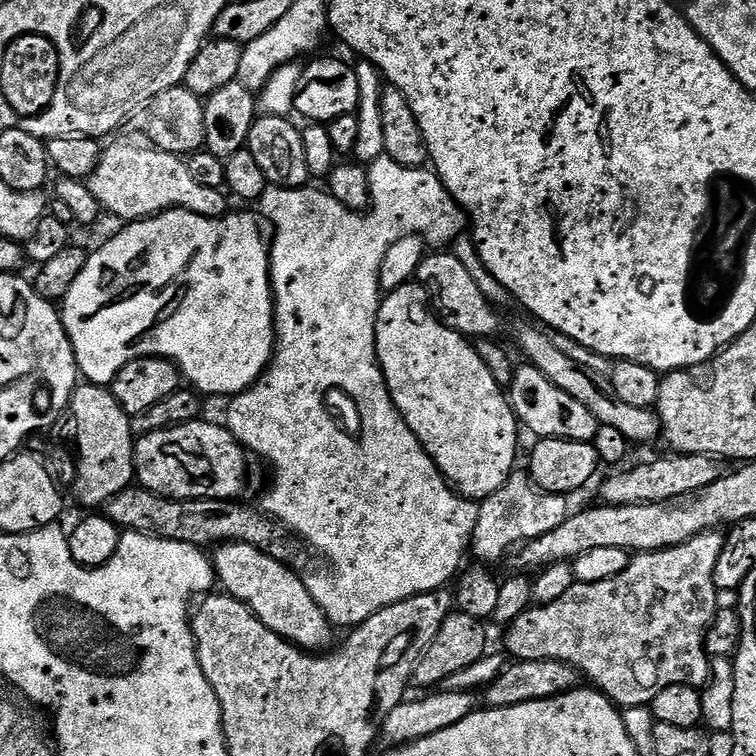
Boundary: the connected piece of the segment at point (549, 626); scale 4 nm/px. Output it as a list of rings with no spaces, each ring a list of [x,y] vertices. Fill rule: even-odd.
[[[719,531],[703,532],[694,538],[690,538],[685,544],[679,544],[673,548],[663,548],[657,552],[642,552],[633,555],[628,561],[628,568],[622,570],[622,574],[618,574],[609,580],[590,582],[589,584],[579,582],[572,584],[570,590],[566,590],[566,594],[562,594],[562,598],[554,598],[554,602],[549,604],[536,604],[531,608],[527,608],[522,615],[514,618],[512,624],[507,625],[506,632],[508,632],[508,637],[504,640],[505,646],[508,647],[509,653],[507,652],[507,655],[509,657],[512,655],[511,659],[513,661],[557,660],[558,662],[566,662],[583,677],[588,679],[589,676],[593,680],[591,683],[599,691],[603,692],[613,704],[624,710],[627,710],[627,708],[640,708],[643,704],[644,707],[651,705],[653,698],[661,690],[666,690],[666,686],[689,684],[691,688],[703,689],[705,687],[704,683],[712,676],[713,661],[708,655],[704,639],[708,636],[708,628],[712,625],[712,620],[716,617],[718,611],[718,603],[716,604],[718,589],[712,575],[714,574],[714,566],[718,566],[718,554],[722,554],[723,545],[724,536]]]

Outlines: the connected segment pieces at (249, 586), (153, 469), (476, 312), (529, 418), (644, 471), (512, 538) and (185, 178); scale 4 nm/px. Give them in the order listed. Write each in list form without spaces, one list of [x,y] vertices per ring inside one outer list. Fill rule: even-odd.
[[[221,544],[215,549],[216,552],[216,576],[227,595],[241,600],[248,609],[270,630],[274,630],[283,638],[296,645],[301,650],[324,650],[329,647],[332,640],[332,624],[329,613],[321,608],[319,602],[310,594],[307,583],[299,580],[288,569],[289,565],[283,560],[276,560],[268,556],[262,550],[258,550],[249,544]]]
[[[207,418],[191,420],[185,424],[174,424],[171,428],[157,428],[155,432],[139,437],[136,441],[136,474],[135,479],[139,487],[148,488],[152,492],[158,493],[159,496],[168,496],[172,500],[235,500],[241,494],[244,488],[244,479],[248,476],[248,459],[249,453],[243,444],[236,440],[236,435],[229,430],[223,423],[211,424]]]
[[[436,250],[425,255],[416,271],[416,280],[428,291],[431,307],[447,328],[469,338],[492,338],[497,335],[495,332],[500,328],[497,305],[488,299],[470,270],[466,270],[466,266],[462,266],[451,251]]]
[[[524,362],[519,365],[510,385],[510,403],[517,421],[533,432],[533,437],[549,440],[586,440],[595,441],[600,420],[578,402],[578,398],[570,398],[566,390],[558,390],[550,378],[546,378],[533,364]]]
[[[667,454],[653,464],[640,464],[629,472],[620,472],[612,476],[600,488],[599,499],[605,504],[649,504],[678,498],[694,490],[710,486],[722,475],[721,461],[714,456],[686,456]]]
[[[513,474],[494,494],[490,494],[479,505],[480,513],[478,514],[478,522],[474,526],[474,534],[470,545],[471,555],[476,555],[480,562],[492,562],[488,560],[503,561],[513,550],[520,547],[527,540],[534,538],[542,538],[542,534],[550,534],[550,530],[554,530],[558,526],[562,526],[562,522],[566,522],[566,518],[570,515],[568,508],[569,497],[558,492],[542,492],[527,475]]]
[[[128,140],[125,144],[105,147],[101,151],[98,166],[87,177],[88,188],[94,198],[98,198],[105,213],[113,212],[120,222],[131,222],[146,220],[169,208],[184,208],[194,214],[218,217],[229,211],[229,197],[219,188],[198,182],[198,178],[188,169],[187,159],[178,157],[155,143],[140,140]]]

